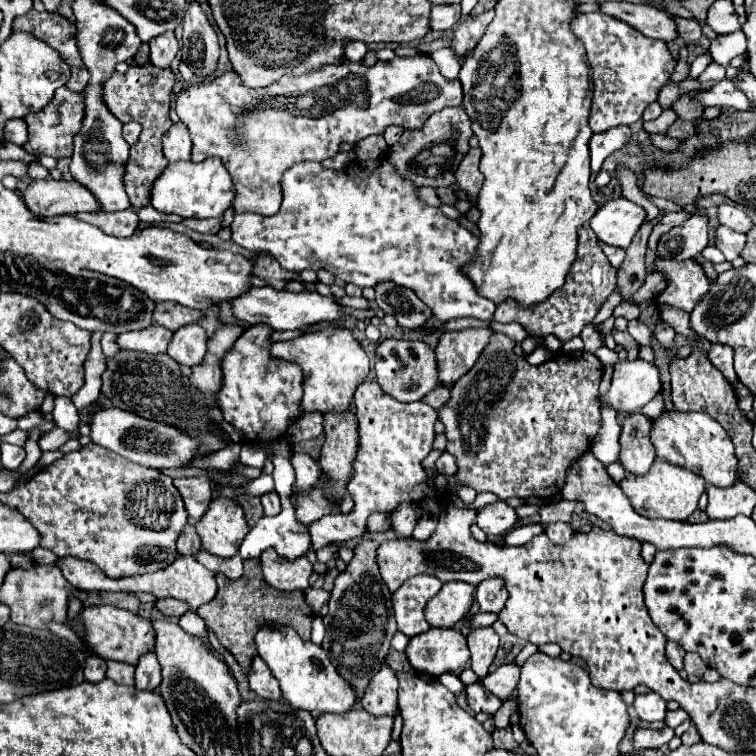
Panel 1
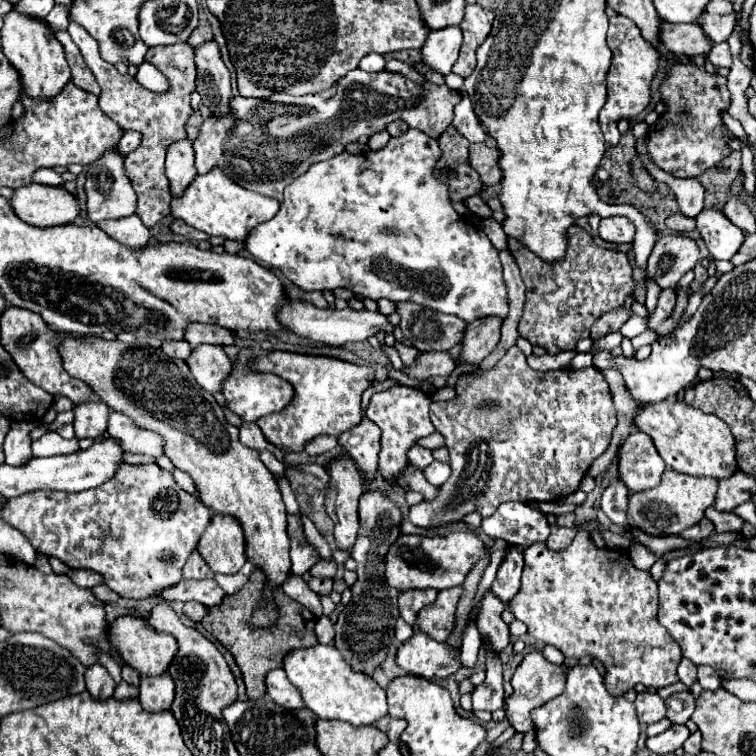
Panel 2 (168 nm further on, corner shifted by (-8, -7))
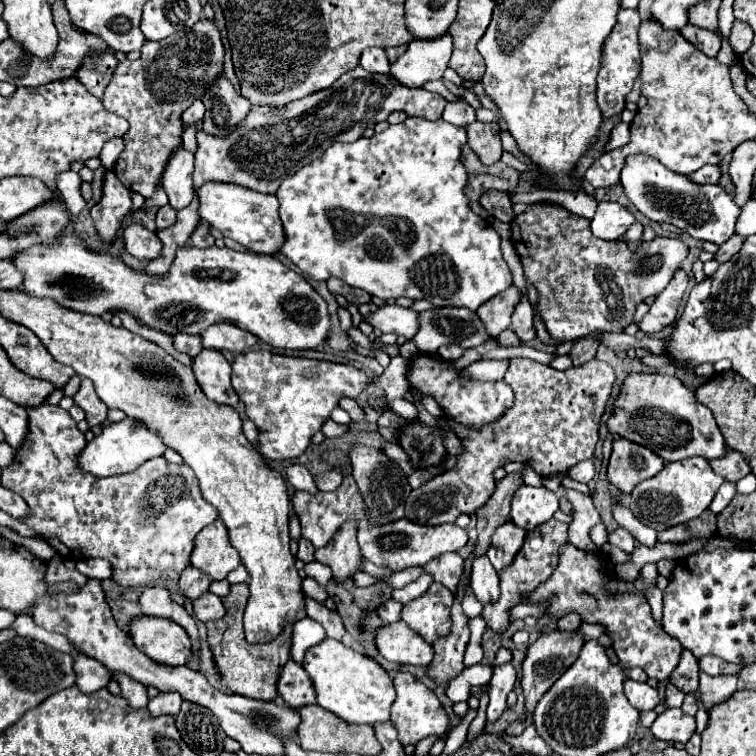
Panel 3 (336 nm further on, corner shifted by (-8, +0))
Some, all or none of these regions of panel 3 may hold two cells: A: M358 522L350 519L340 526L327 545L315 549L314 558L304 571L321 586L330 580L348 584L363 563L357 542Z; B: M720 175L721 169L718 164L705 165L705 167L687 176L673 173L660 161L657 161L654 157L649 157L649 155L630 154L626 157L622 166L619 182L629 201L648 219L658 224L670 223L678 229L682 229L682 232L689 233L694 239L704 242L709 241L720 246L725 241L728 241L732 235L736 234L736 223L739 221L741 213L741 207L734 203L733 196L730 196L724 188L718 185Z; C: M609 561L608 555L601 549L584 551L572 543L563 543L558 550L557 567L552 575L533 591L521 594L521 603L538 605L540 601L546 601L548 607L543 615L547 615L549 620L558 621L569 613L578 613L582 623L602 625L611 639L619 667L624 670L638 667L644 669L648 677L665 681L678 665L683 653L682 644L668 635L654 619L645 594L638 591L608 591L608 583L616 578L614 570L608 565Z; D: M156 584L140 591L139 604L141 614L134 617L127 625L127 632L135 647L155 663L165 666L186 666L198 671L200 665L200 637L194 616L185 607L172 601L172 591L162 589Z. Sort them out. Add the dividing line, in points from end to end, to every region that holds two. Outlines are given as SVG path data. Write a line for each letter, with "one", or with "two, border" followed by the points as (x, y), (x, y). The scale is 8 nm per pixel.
A: two, border (315, 560), (322, 562), (331, 570), (333, 579)
B: two, border (688, 176), (696, 184), (717, 184)
C: one
D: two, border (141, 614), (171, 619), (184, 630), (190, 642), (190, 652), (184, 662), (185, 665)

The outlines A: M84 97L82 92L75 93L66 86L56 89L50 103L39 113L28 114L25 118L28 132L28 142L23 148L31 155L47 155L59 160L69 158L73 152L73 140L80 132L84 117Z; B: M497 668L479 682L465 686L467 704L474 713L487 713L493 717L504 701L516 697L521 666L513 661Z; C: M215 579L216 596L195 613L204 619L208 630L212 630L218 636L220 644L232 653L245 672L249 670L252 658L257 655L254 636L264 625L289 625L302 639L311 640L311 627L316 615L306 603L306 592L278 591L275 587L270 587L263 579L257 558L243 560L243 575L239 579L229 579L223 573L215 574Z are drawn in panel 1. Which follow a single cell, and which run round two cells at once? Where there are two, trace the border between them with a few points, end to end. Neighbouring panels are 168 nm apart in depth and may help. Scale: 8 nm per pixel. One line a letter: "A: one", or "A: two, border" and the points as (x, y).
A: one
B: two, border (478, 682), (485, 690), (495, 694), (503, 701)
C: one

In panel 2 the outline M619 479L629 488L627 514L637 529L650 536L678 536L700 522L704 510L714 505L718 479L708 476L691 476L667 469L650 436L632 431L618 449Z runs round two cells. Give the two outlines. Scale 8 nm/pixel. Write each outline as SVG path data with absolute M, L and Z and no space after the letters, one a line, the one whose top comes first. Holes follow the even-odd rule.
M632 431L618 449L619 479L629 488L629 494L658 486L667 470L650 436Z
M667 469L655 488L629 494L628 518L637 529L650 536L678 536L705 518L704 510L716 501L718 482L708 476L684 475Z

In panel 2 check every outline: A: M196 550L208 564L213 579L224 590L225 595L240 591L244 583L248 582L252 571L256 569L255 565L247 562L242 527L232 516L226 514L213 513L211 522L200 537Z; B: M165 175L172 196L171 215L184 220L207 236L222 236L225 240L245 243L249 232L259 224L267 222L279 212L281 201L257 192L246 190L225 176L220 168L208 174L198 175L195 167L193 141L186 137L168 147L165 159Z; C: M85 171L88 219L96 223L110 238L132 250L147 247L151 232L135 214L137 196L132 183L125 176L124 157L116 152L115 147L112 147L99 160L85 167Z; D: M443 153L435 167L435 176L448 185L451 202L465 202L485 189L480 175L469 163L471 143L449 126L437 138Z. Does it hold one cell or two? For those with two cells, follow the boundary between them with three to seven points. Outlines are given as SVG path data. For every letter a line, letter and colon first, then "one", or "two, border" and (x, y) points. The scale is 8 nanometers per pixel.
A: two, border (247, 562), (232, 574), (216, 572), (212, 574)
B: two, border (198, 175), (179, 196), (173, 198)
C: two, border (134, 214), (109, 218), (96, 223)
D: one

